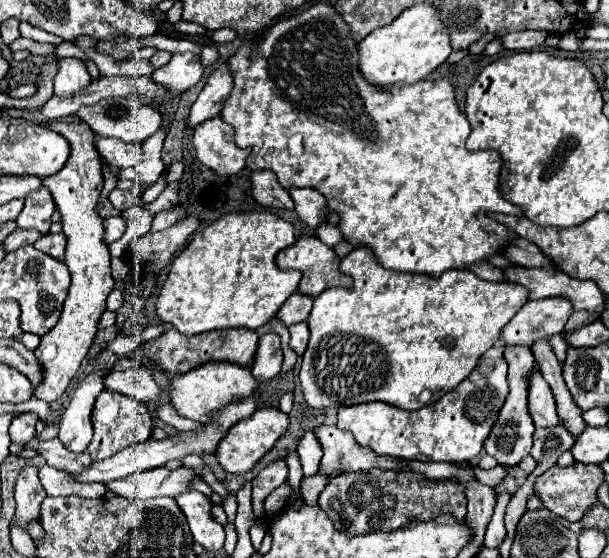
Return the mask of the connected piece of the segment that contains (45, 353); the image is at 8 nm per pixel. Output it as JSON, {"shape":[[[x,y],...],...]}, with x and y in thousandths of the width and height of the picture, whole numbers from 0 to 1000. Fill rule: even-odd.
{"shape":[[[135,215],[82,219],[76,229],[95,237],[115,258],[115,280],[105,301],[85,315],[69,319],[69,330],[85,344],[92,373],[102,384],[105,419],[112,427],[105,473],[112,477],[115,495],[118,495],[102,566],[95,581],[76,602],[69,602],[69,613],[56,631],[66,652],[72,656],[72,681],[62,692],[56,710],[72,720],[89,720],[108,703],[112,685],[128,667],[131,649],[138,645],[138,638],[144,634],[144,624],[154,613],[154,602],[161,595],[161,573],[167,559],[174,556],[174,534],[187,516],[187,502],[181,495],[181,452],[177,452],[177,441],[167,434],[167,423],[171,423],[167,391],[154,376],[161,366],[167,330],[171,330],[167,290],[154,265],[154,237],[148,237],[148,229],[135,222]]]}

